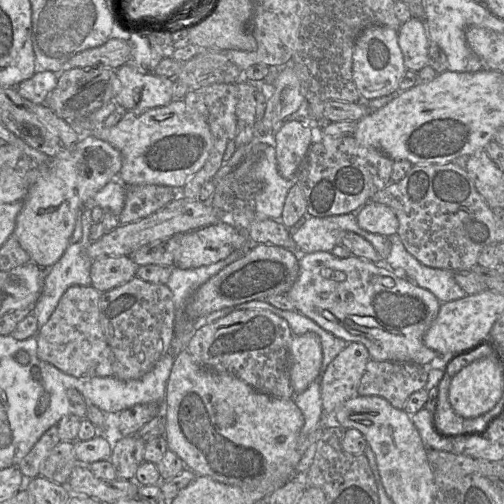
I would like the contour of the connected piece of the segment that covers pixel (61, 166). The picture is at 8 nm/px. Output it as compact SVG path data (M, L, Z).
M94 135L83 136L70 149L52 158L51 166L46 169L34 167L34 181L31 183L24 205L16 218L13 236L29 254L31 261L48 270L65 253L75 228L79 211L89 204L93 196L106 184L118 180L122 167L122 155L110 143Z

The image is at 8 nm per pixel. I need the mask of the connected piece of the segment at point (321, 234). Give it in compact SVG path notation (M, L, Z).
M356 213L314 217L305 216L302 226L292 235L298 254L329 251L339 245L339 232L354 232L368 242L381 255L385 248L386 237L367 232L357 224Z

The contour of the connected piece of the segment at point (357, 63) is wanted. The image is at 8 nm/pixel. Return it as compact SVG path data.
M384 26L366 28L355 42L352 62L353 81L362 101L370 101L398 91L406 71L403 54L398 45L398 32Z

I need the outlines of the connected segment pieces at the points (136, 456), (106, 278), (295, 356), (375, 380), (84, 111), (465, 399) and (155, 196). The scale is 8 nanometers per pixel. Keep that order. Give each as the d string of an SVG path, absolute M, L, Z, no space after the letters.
M135 435L122 437L114 443L110 461L117 478L134 480L137 468L144 461L144 445Z
M109 256L93 260L91 286L100 293L109 291L136 276L138 265L129 256Z
M309 332L293 336L290 346L290 381L295 394L305 391L320 373L323 353L320 338Z
M370 359L357 388L359 396L380 396L403 409L409 396L425 387L428 368L413 362Z
M108 67L73 68L57 75L57 86L49 93L45 102L59 118L72 123L82 121L90 114L113 102L120 90L116 69Z
M480 358L452 377L448 399L454 412L474 418L491 410L502 397L502 375L490 358Z
M155 184L135 185L126 188L125 203L118 216L120 224L145 218L166 206L178 196L176 189Z

